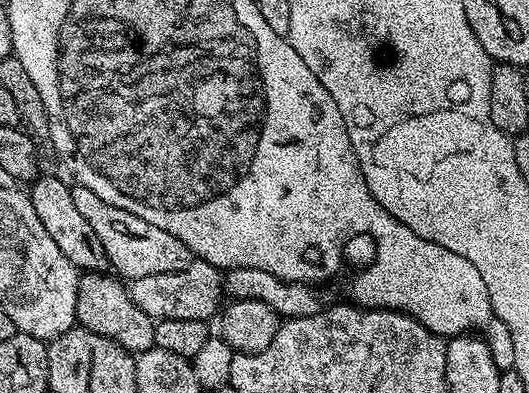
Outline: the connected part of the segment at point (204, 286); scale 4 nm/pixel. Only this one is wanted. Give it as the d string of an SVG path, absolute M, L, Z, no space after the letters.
M195 258L184 270L172 274L148 274L145 278L129 281L130 297L144 314L157 322L168 318L196 318L209 321L210 315L217 313L224 304L223 269Z

